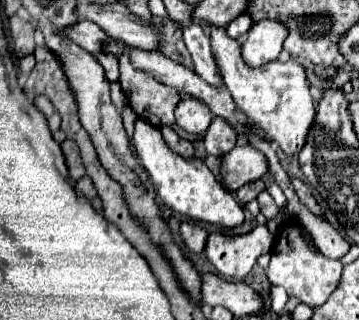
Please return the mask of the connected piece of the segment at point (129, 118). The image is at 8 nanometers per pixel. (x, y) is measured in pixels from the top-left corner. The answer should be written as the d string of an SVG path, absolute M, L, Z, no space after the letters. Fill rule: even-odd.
M128 103L125 105L125 110L122 114L123 124L125 130L127 130L127 136L131 138L131 134L134 133L134 126L138 116L131 110Z

